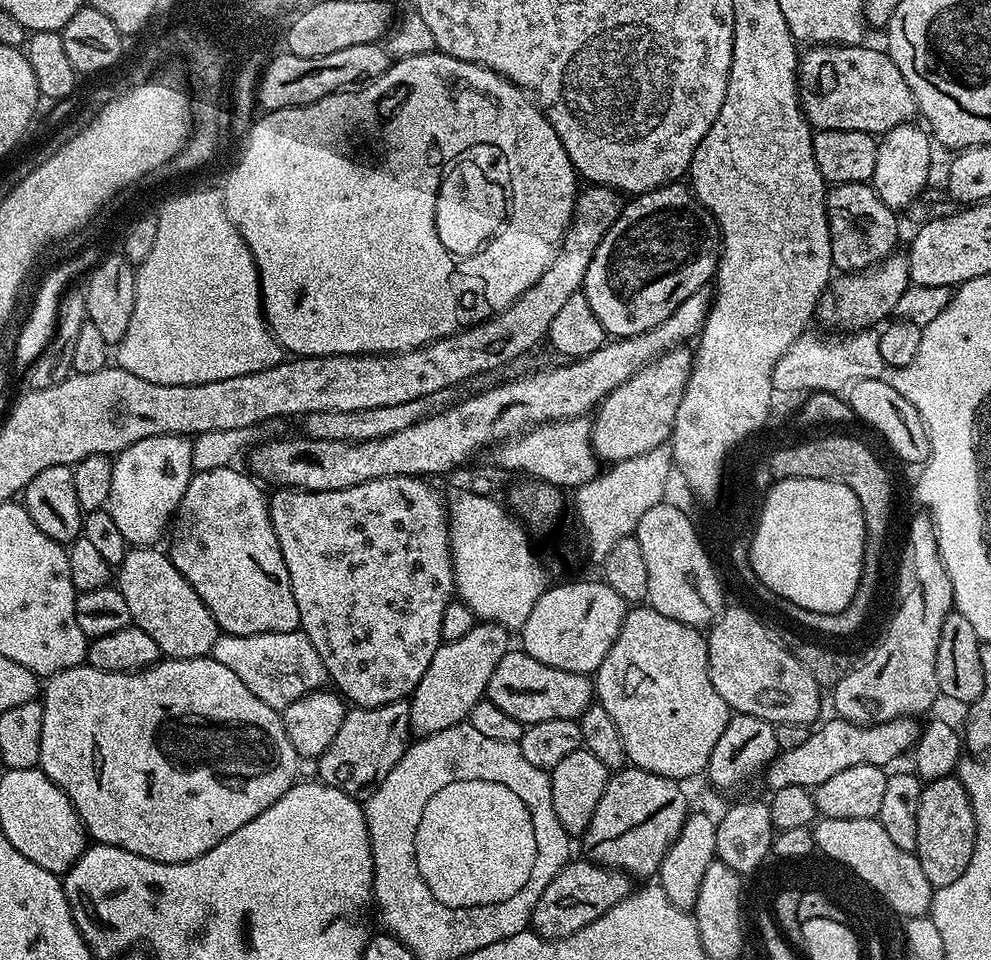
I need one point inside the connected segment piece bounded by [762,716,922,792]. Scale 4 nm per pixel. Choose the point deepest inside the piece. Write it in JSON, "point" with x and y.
{"point":[838,744]}

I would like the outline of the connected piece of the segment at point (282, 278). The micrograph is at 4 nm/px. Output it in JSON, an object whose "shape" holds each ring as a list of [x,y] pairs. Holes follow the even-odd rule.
{"shape":[[[439,50],[401,56],[395,62],[389,63],[386,74],[376,80],[369,80],[355,90],[335,92],[318,102],[302,106],[265,111],[263,115],[253,126],[252,133],[244,144],[240,161],[233,166],[228,181],[222,187],[222,195],[228,220],[234,222],[234,226],[242,234],[256,263],[260,275],[260,299],[264,305],[264,319],[280,347],[293,357],[374,356],[409,352],[435,340],[452,336],[473,324],[482,324],[485,320],[505,312],[518,297],[530,290],[530,286],[534,286],[534,282],[538,282],[538,278],[542,278],[542,274],[546,274],[550,262],[554,262],[554,258],[560,253],[560,244],[572,224],[572,211],[576,208],[578,195],[578,173],[570,162],[570,154],[566,154],[554,126],[550,126],[535,99],[523,88],[511,84],[506,77],[499,76],[482,64],[459,60]],[[488,142],[504,144],[506,158],[512,159],[512,168],[517,178],[532,176],[532,188],[527,188],[524,182],[520,182],[514,190],[517,217],[528,216],[528,228],[510,228],[507,238],[492,244],[492,248],[488,248],[484,256],[475,256],[473,260],[464,260],[464,264],[456,264],[454,258],[446,255],[445,248],[440,248],[440,243],[436,241],[436,232],[432,232],[432,192],[436,192],[436,183],[440,176],[440,159],[452,156],[452,152],[464,153],[464,144],[475,149]]]}

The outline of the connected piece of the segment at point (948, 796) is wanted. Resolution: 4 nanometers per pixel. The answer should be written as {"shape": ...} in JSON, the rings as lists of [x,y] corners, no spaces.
{"shape":[[[959,775],[927,781],[920,790],[918,842],[914,855],[933,889],[950,886],[950,882],[958,882],[958,878],[962,878],[974,854],[975,837],[974,810]]]}

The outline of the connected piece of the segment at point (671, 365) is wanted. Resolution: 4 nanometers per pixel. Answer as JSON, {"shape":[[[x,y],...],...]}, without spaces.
{"shape":[[[691,347],[672,348],[600,401],[592,420],[592,449],[601,461],[638,458],[638,454],[646,454],[646,450],[654,450],[654,446],[669,443],[674,418],[692,374],[693,359]]]}

